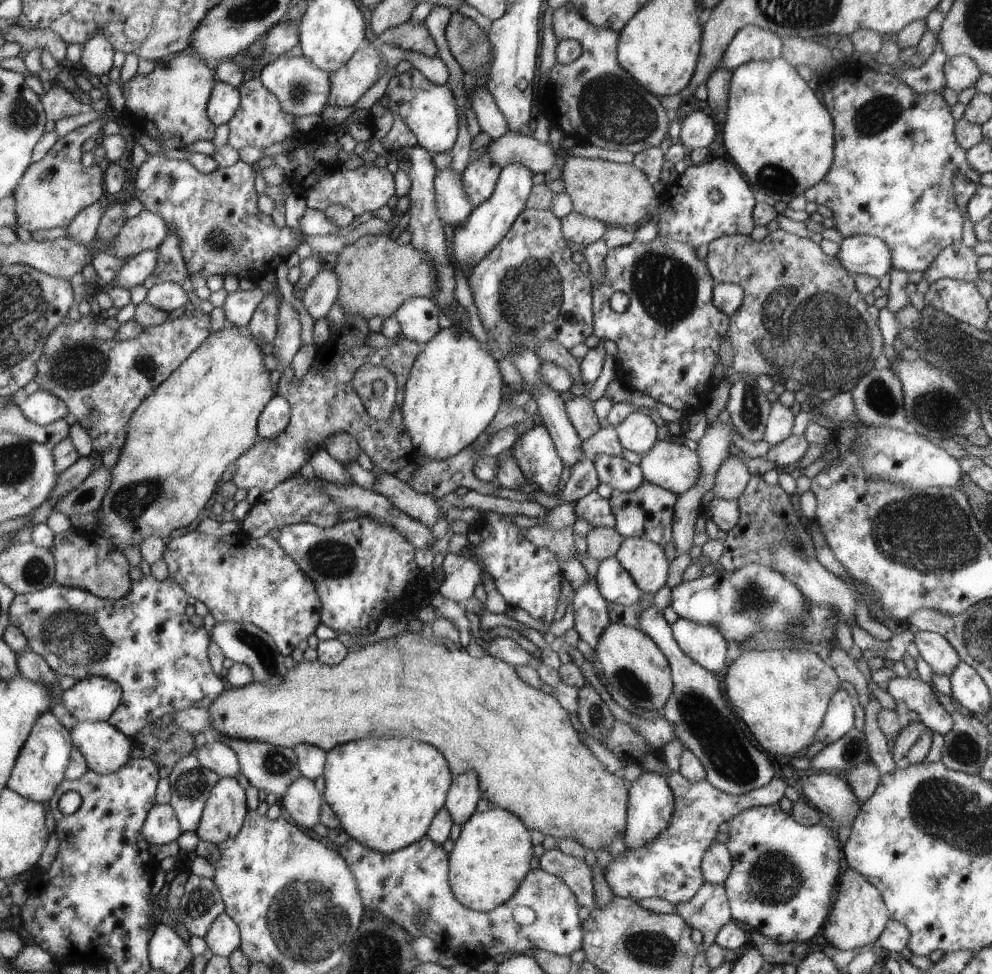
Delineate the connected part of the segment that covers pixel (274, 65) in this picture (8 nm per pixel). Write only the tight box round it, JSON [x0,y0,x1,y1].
[260,56,331,117]

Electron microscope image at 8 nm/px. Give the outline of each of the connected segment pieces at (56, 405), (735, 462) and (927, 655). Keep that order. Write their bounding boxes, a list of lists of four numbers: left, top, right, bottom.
[[19,389,67,426],[711,451,751,501],[914,631,961,678]]

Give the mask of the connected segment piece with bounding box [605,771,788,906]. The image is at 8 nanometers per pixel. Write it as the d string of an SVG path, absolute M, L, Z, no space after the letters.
M678 772L671 773L669 783L675 796L675 809L669 826L653 841L636 849L626 847L624 854L612 856L606 868L606 881L616 897L630 898L636 902L656 897L676 906L689 902L704 884L700 862L711 848L718 826L745 809L779 803L786 796L788 786L783 778L776 778L764 788L737 796L721 792L710 781L688 781Z

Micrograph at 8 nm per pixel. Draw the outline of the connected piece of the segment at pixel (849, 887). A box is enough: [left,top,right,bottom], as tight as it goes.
[821,868,892,951]

